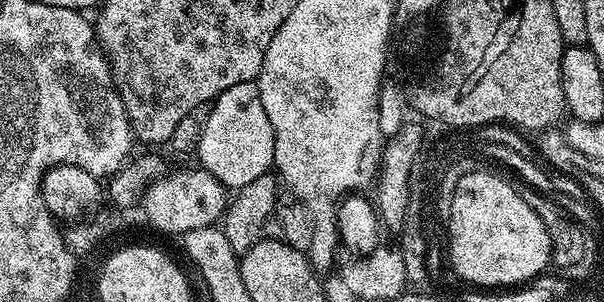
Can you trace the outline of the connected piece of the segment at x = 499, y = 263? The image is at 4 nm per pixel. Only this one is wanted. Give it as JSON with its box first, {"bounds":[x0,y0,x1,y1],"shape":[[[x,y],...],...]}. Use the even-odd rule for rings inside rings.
{"bounds":[448,170,552,286],"shape":[[[494,170],[464,174],[460,178],[452,198],[448,233],[449,263],[462,280],[471,280],[474,286],[522,286],[543,275],[552,260],[550,235],[544,222],[520,198],[518,188],[501,180]]]}

